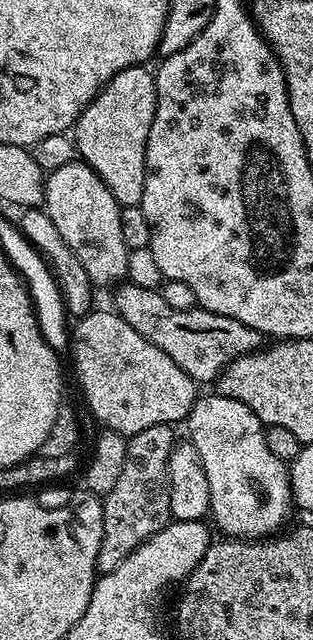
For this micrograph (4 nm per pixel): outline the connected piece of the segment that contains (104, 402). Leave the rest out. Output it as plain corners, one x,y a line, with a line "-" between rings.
92,309
73,326
75,370
88,408
106,429
124,436
145,432
145,428
182,423
195,407
197,383
181,372
161,348
129,328
118,312
108,310

